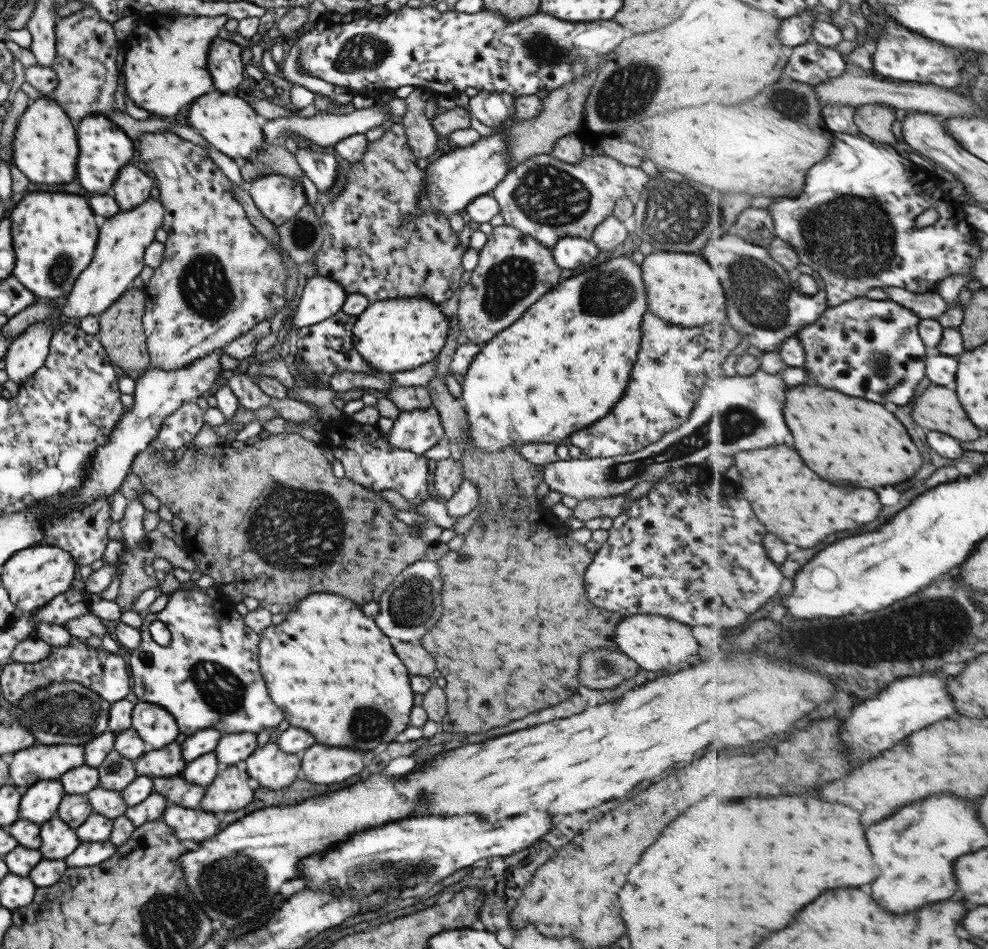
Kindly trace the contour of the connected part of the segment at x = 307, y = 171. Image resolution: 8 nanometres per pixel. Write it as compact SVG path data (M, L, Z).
M298 148L293 156L303 175L317 190L325 192L333 185L336 166L333 154Z

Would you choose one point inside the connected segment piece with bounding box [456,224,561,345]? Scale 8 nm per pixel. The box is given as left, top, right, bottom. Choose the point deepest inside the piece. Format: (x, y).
(513, 270)

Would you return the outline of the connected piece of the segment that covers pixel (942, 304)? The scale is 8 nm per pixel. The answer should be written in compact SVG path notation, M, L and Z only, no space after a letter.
M895 286L884 289L891 301L898 302L913 310L918 318L938 319L942 314L951 310L949 302L938 293L916 293Z

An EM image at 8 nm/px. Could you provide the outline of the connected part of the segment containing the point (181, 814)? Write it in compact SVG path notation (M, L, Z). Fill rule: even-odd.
M169 804L163 811L163 822L180 840L195 842L209 839L218 831L219 820L211 812Z

